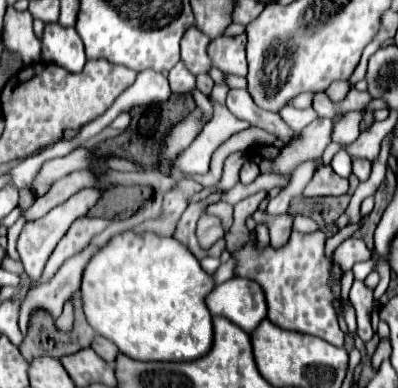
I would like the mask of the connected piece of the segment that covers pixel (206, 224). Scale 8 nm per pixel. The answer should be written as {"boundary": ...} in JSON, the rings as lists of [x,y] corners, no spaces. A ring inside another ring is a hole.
{"boundary":[[[202,216],[198,222],[198,242],[202,248],[210,248],[216,240],[224,238],[224,226],[218,216]]]}

